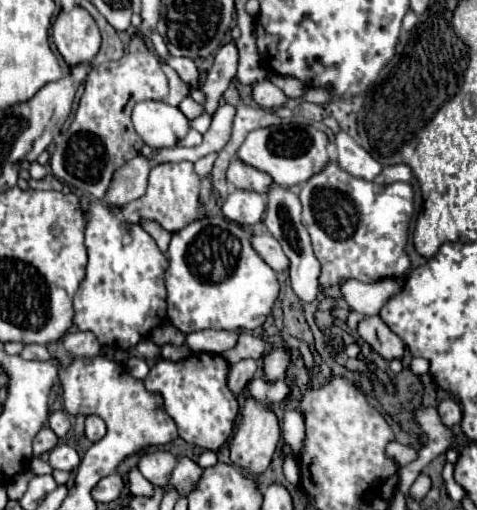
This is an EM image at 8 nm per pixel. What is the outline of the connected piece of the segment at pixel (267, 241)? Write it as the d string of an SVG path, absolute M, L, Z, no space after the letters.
M252 234L250 242L254 246L254 250L260 254L260 258L276 272L288 268L288 258L282 252L282 246L276 242L276 238L272 238L270 234Z

